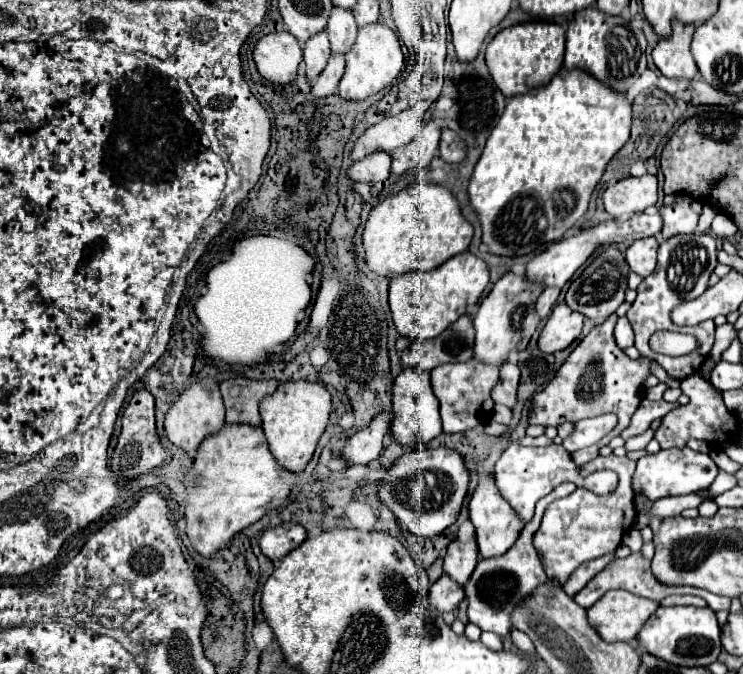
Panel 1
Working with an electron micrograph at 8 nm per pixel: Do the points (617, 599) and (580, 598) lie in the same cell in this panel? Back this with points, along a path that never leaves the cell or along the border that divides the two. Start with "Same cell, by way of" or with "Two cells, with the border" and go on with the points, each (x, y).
Two cells, with the border (586, 609), (593, 606), (606, 592), (617, 589), (631, 592), (636, 594), (636, 596), (649, 598), (660, 604)

